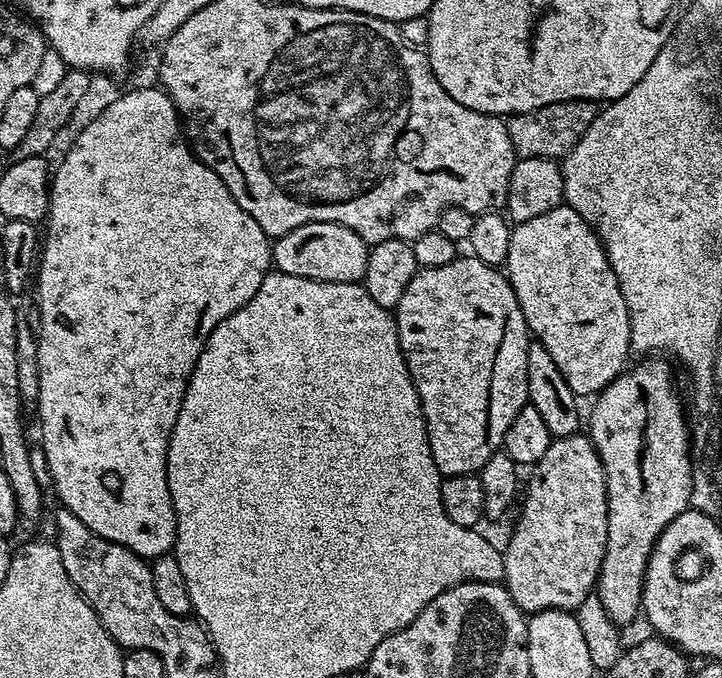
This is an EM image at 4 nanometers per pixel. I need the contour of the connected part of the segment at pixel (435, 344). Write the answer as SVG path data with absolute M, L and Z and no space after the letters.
M471 254L461 255L446 266L437 268L420 268L416 277L406 286L406 294L396 304L394 315L396 318L396 335L398 346L404 355L410 378L420 396L420 405L424 411L424 421L428 424L428 441L432 451L432 460L438 466L441 477L471 476L479 473L482 466L495 452L501 451L506 430L510 430L510 422L518 418L518 410L528 403L528 379L526 378L526 354L530 343L528 323L518 306L518 298L514 294L512 285L503 271L497 270L491 264L483 264Z

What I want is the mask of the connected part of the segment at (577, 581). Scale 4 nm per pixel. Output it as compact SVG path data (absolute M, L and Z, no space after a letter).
M587 435L561 436L553 439L550 450L546 450L546 454L542 454L542 458L534 465L531 472L532 477L529 480L527 477L526 491L522 496L524 509L521 510L520 517L516 520L516 529L513 530L512 537L508 540L508 545L503 545L502 548L504 554L504 579L502 583L507 588L510 598L520 607L520 611L525 614L545 612L551 608L577 610L582 606L588 596L593 595L594 589L597 587L600 579L600 567L608 549L608 495L606 494L606 474L600 461L600 455Z

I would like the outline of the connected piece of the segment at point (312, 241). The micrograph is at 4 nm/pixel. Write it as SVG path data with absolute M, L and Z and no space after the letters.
M310 222L275 237L272 263L275 271L318 282L359 284L366 274L370 245L354 230L334 222Z

